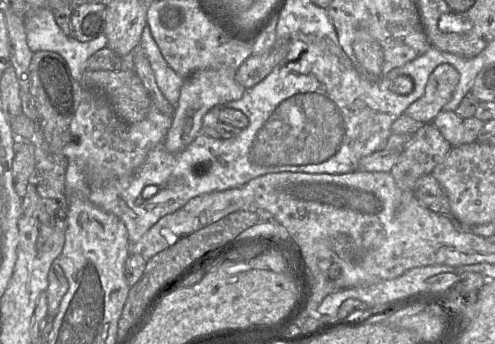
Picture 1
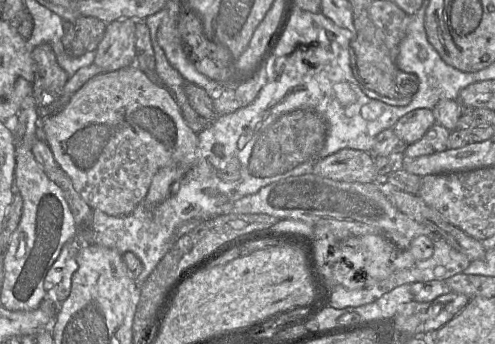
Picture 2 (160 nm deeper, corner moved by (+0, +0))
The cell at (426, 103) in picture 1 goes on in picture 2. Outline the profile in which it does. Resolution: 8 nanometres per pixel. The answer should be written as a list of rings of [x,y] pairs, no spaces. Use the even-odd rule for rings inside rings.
[[[421,108],[402,116],[393,126],[393,130],[399,139],[410,145],[420,140],[435,123],[433,111]]]

